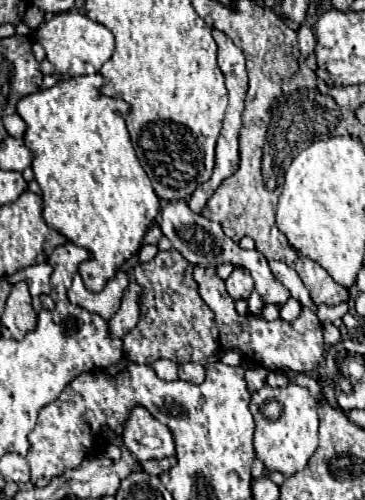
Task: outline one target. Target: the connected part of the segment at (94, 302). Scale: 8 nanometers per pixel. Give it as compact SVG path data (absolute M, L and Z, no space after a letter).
M117 271L117 275L107 281L107 285L103 287L101 293L91 293L83 285L81 275L77 273L73 277L73 285L69 289L69 301L73 305L79 305L81 309L85 309L89 313L97 313L99 317L105 317L105 321L109 321L117 313L127 287L129 287L129 273Z

